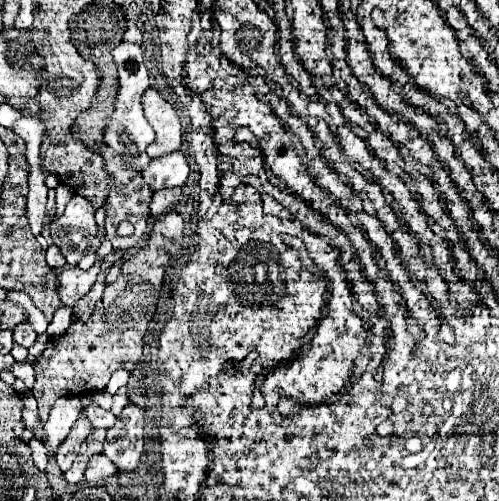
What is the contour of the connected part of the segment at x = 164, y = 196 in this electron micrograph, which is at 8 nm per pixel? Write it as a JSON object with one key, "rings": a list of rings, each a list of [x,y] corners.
{"rings":[[[181,188],[161,190],[153,193],[152,202],[150,203],[151,215],[154,218],[160,218],[160,216],[172,212],[176,208],[180,196],[182,196]]]}

